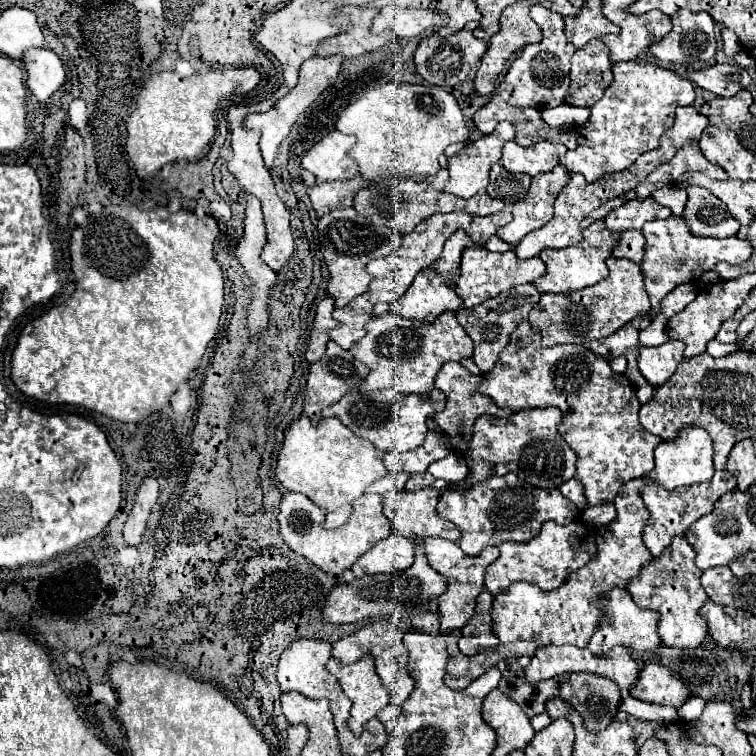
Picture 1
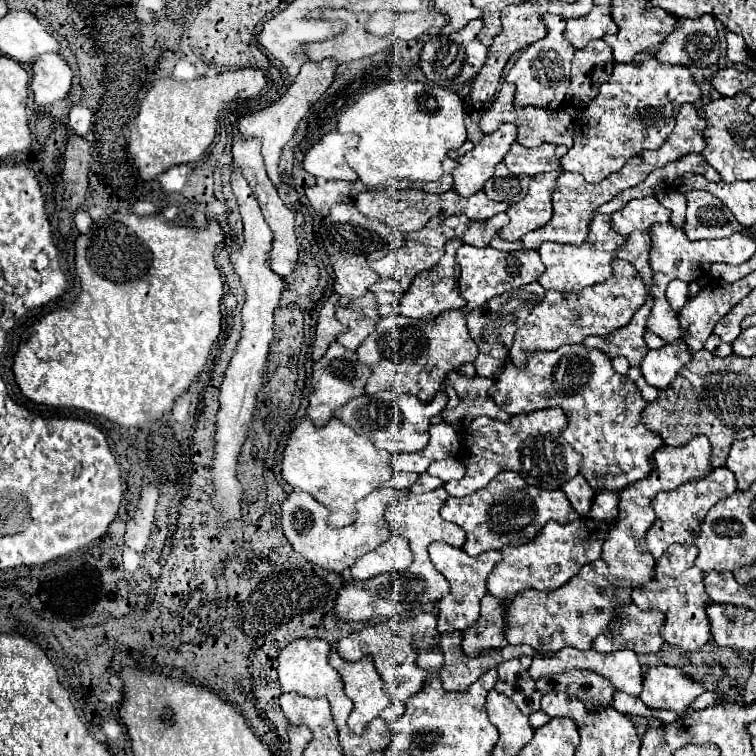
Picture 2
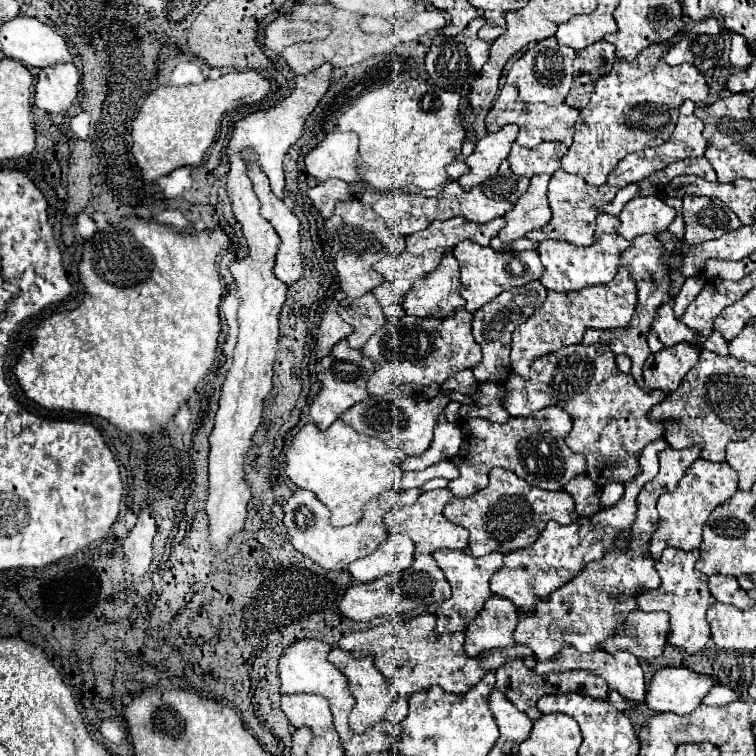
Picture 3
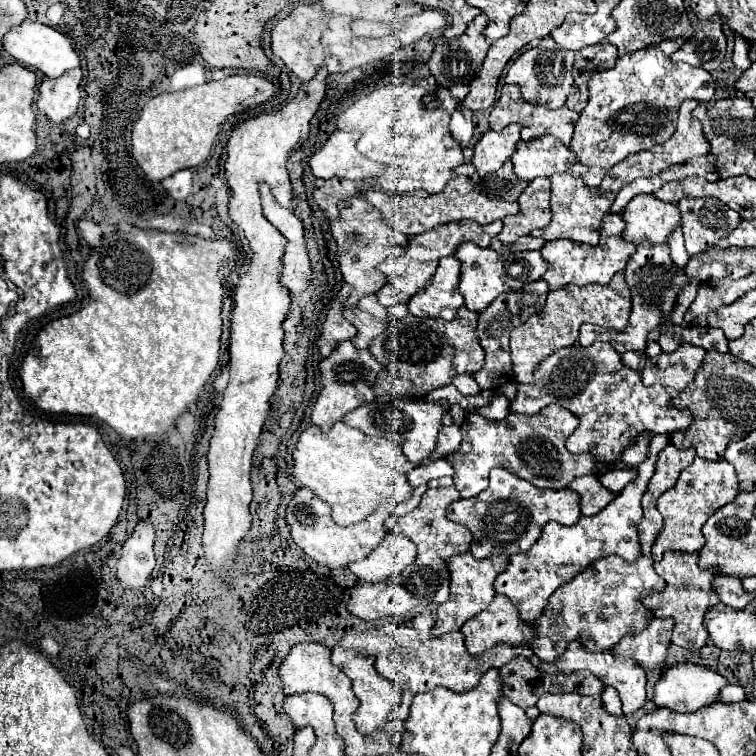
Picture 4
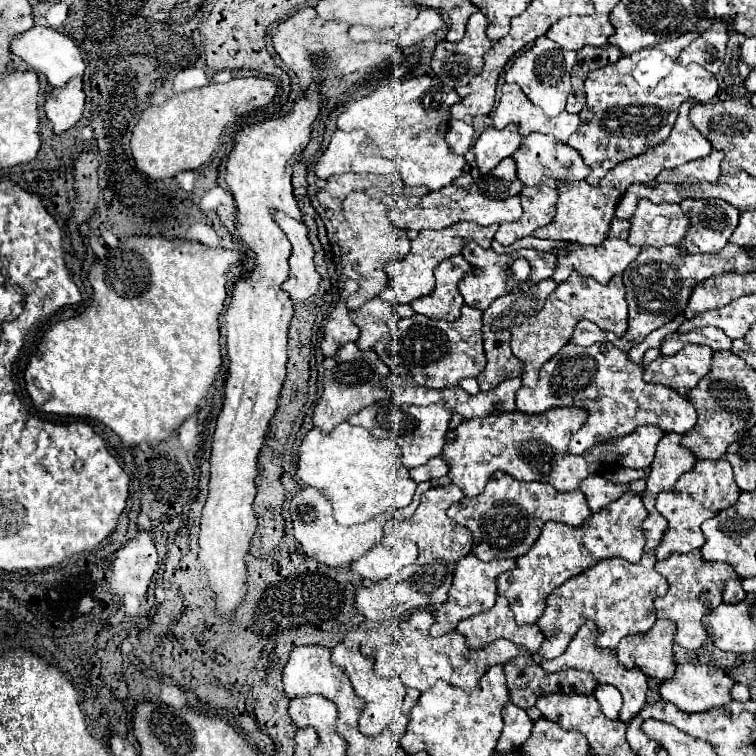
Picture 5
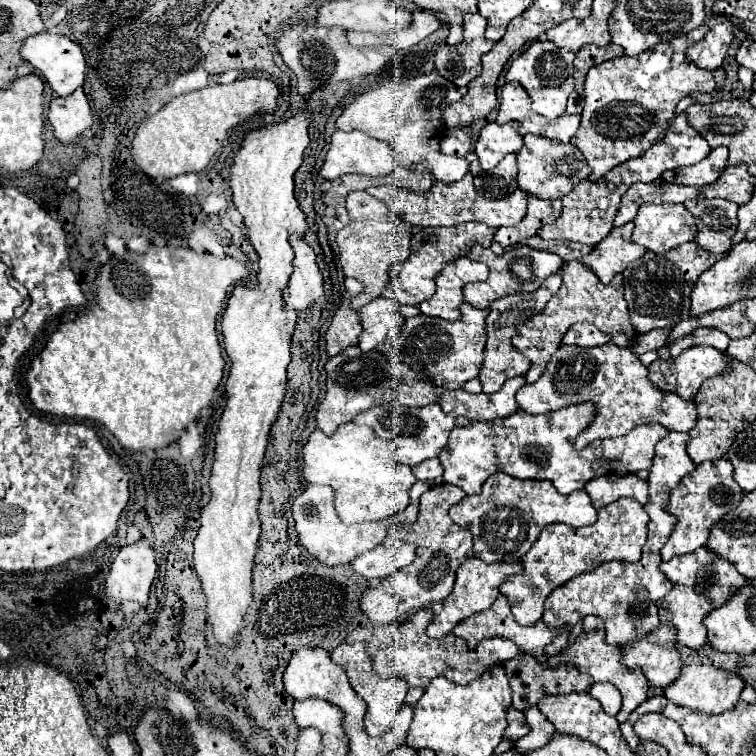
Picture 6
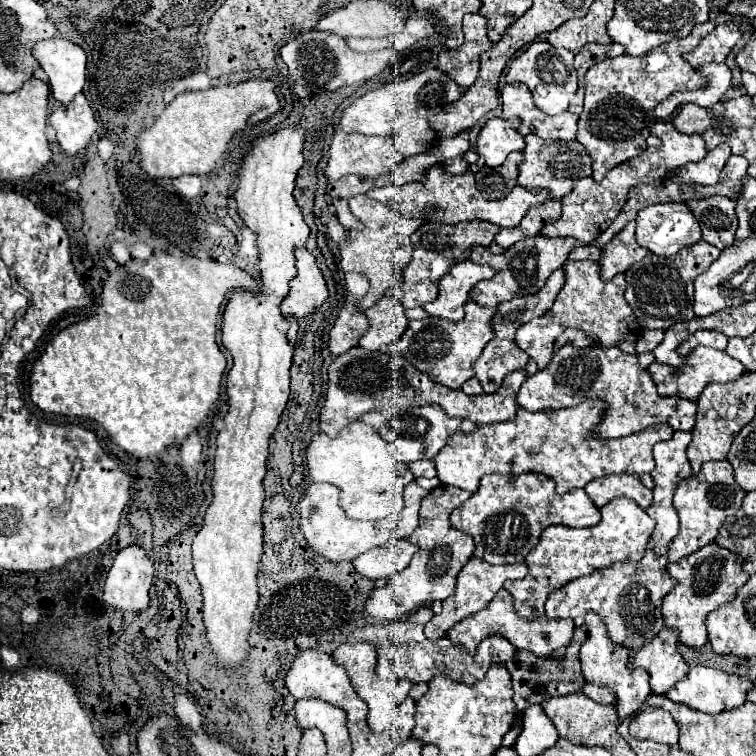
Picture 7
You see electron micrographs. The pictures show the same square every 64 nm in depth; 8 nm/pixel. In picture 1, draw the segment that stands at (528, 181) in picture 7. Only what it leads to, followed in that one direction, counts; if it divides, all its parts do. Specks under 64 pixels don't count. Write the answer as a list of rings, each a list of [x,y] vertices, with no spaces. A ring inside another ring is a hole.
[[[508,142],[504,146],[500,162],[508,172],[524,172],[528,176],[536,176],[540,172],[550,172],[564,154],[566,154],[564,144],[540,142],[524,148],[518,146],[516,142]]]

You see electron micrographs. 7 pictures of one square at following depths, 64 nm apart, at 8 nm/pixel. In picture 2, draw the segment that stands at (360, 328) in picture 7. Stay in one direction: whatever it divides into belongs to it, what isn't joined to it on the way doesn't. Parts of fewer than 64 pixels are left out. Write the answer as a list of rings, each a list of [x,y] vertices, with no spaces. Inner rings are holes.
[[[332,298],[322,306],[320,310],[320,318],[318,318],[318,326],[316,326],[316,336],[314,336],[314,344],[312,344],[312,358],[314,360],[320,360],[328,346],[342,334],[346,332],[344,330],[346,326],[340,324],[334,316],[334,302]]]

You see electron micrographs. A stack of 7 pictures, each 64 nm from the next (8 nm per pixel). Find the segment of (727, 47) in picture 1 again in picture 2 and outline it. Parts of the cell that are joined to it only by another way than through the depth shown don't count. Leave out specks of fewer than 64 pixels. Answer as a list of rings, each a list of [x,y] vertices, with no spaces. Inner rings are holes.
[[[728,32],[728,34],[726,34],[726,40],[728,40],[728,60],[730,60],[732,64],[736,64],[736,66],[742,66],[742,64],[750,58],[750,54],[746,52],[744,38],[738,36],[738,34]]]

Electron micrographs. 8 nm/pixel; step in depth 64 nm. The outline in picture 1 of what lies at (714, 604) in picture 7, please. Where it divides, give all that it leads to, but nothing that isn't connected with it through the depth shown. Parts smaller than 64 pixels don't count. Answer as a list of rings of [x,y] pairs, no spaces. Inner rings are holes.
[[[676,538],[672,544],[662,552],[660,558],[654,558],[650,564],[646,564],[640,572],[640,578],[632,580],[628,584],[628,592],[632,594],[632,600],[640,604],[642,608],[658,610],[660,612],[660,624],[658,634],[666,646],[682,648],[682,650],[694,650],[698,648],[704,638],[708,636],[708,622],[700,616],[700,608],[708,602],[708,594],[704,592],[700,584],[702,570],[694,564],[696,552],[688,544],[686,538]]]

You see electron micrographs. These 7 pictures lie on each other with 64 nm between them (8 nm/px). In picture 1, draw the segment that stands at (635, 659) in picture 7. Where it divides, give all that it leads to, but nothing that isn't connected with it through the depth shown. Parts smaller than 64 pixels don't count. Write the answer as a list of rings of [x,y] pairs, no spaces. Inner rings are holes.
[[[618,588],[618,590],[612,590],[608,596],[604,596],[604,600],[600,600],[600,610],[604,610],[604,618],[600,622],[600,628],[588,642],[588,648],[594,654],[604,654],[604,652],[612,650],[614,646],[624,646],[630,650],[640,650],[640,652],[654,652],[662,644],[662,640],[656,632],[660,614],[654,610],[648,610],[648,608],[636,606],[626,590]]]

